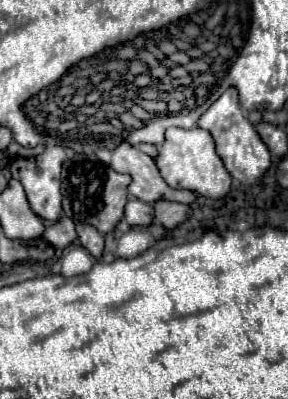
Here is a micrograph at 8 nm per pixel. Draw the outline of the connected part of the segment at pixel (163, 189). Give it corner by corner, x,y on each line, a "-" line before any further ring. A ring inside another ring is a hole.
121,143
111,151
111,167
117,173
131,175
129,193
145,203
155,203
159,199
177,201
177,203
193,203
195,195
191,191
171,189
157,171
155,161
139,151
131,143

